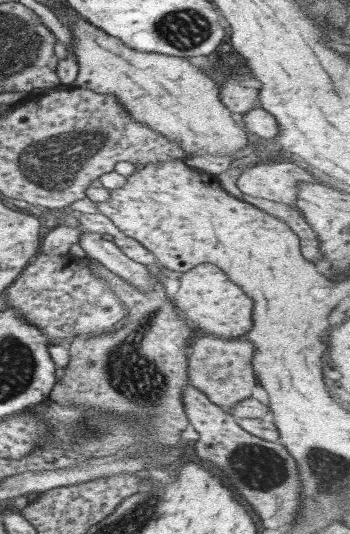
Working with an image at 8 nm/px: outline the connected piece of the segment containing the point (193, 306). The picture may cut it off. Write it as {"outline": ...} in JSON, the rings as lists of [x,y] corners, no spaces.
{"outline":[[[201,263],[182,272],[178,278],[179,287],[174,294],[174,306],[183,310],[185,316],[211,336],[237,337],[251,328],[251,302],[239,286],[235,286],[226,274],[211,263]]]}

